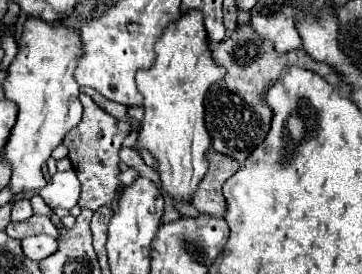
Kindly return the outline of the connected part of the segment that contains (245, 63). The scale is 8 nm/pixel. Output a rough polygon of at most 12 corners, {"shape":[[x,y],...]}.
{"shape":[[238,25],[212,47],[226,77],[204,99],[212,149],[238,163],[266,139],[266,91],[286,65],[340,73],[302,49],[274,51]]}

